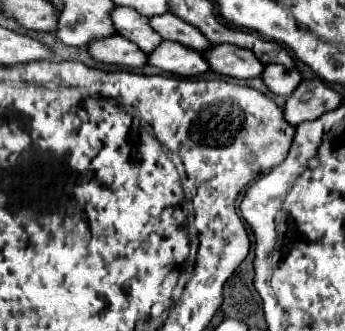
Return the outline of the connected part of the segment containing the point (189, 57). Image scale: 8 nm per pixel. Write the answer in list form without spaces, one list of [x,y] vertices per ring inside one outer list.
[[[164,40],[148,56],[148,64],[182,78],[192,78],[210,72],[208,60],[204,60],[202,52],[192,52],[192,48],[184,48],[182,44],[172,44],[170,40]]]

